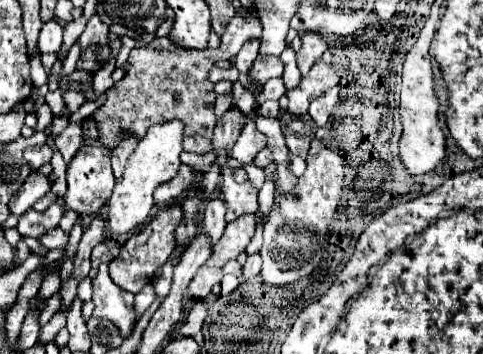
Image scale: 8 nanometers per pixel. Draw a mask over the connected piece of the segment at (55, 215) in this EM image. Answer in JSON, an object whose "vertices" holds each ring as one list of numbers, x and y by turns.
{"vertices":[[53,203,49,209,45,209,43,213,31,209,25,211,25,215,19,217,19,225,17,231,21,233,21,237,35,237,41,239,47,231,51,231,53,227,59,225,63,217,63,207,59,203]]}

